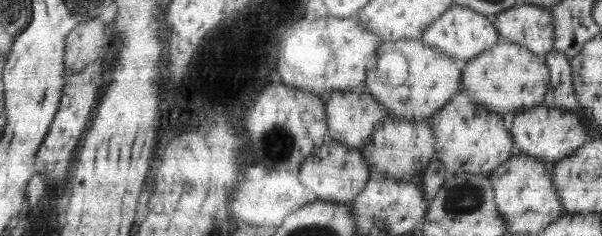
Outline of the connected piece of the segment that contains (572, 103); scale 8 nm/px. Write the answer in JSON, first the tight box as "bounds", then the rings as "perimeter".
{"bounds":[542,47,580,111],"perimeter":[[[554,47],[542,56],[550,73],[550,82],[544,95],[543,105],[558,108],[559,111],[579,111],[580,103],[574,94],[570,57]]]}

